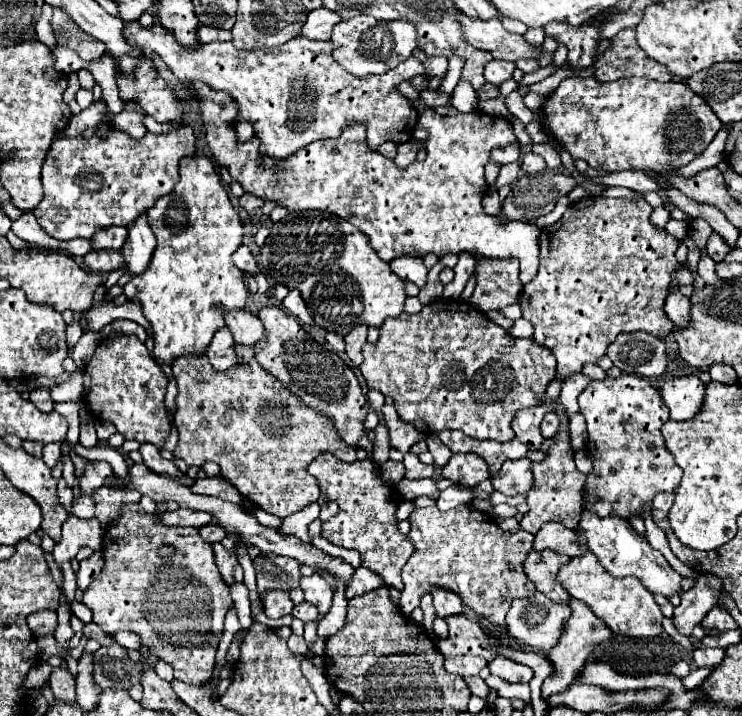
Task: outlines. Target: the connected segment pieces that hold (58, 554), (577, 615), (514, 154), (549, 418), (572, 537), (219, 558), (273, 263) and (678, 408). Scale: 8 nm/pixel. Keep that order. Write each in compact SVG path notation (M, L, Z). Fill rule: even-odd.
M74 514L68 516L68 520L62 526L62 538L54 546L54 560L60 566L64 574L64 594L68 602L74 598L76 592L76 574L70 568L70 560L76 556L76 552L84 546L100 550L104 538L104 528L96 518L92 520L80 520Z
M570 598L570 608L572 608L572 614L570 614L570 618L568 618L568 622L566 622L566 626L564 626L564 632L562 632L558 644L548 652L548 658L550 658L550 662L554 664L554 674L552 674L548 680L544 680L544 684L542 684L542 696L544 696L544 700L548 700L548 696L552 696L552 694L556 694L556 692L566 690L566 688L572 684L572 680L574 680L574 676L578 674L578 670L582 668L582 664L586 662L588 654L590 654L598 644L606 642L606 640L612 636L610 628L608 628L600 618L594 616L594 612L590 610L588 604L582 604L580 600Z
M510 144L506 148L496 148L490 156L490 160L500 164L500 166L504 166L508 162L518 162L518 158L520 158L520 144Z
M550 412L550 414L546 414L546 416L544 416L544 420L542 420L542 426L540 426L540 430L542 430L542 436L544 436L544 438L550 438L550 436L554 436L554 434L558 432L558 426L560 426L558 414L556 414L556 412Z
M546 522L538 534L534 536L534 550L554 550L558 554L566 554L570 558L580 556L578 540L574 530L558 524L558 522Z
M218 542L218 544L214 544L214 556L216 556L216 564L218 564L218 568L220 568L222 578L226 578L224 582L226 582L228 586L234 584L234 576L232 576L232 572L234 572L234 566L238 564L236 552L224 548L224 546Z
M302 210L290 212L280 222L274 222L270 228L270 236L266 238L260 250L260 266L264 272L278 284L288 284L288 288L298 288L314 322L326 332L334 332L346 336L356 324L380 326L386 318L398 316L404 310L404 282L390 270L390 266L378 258L378 254L370 248L368 236L364 236L350 222L340 216L322 212L322 210Z
M682 376L666 380L660 386L660 394L670 410L670 420L694 420L694 416L702 410L706 384L698 376Z

